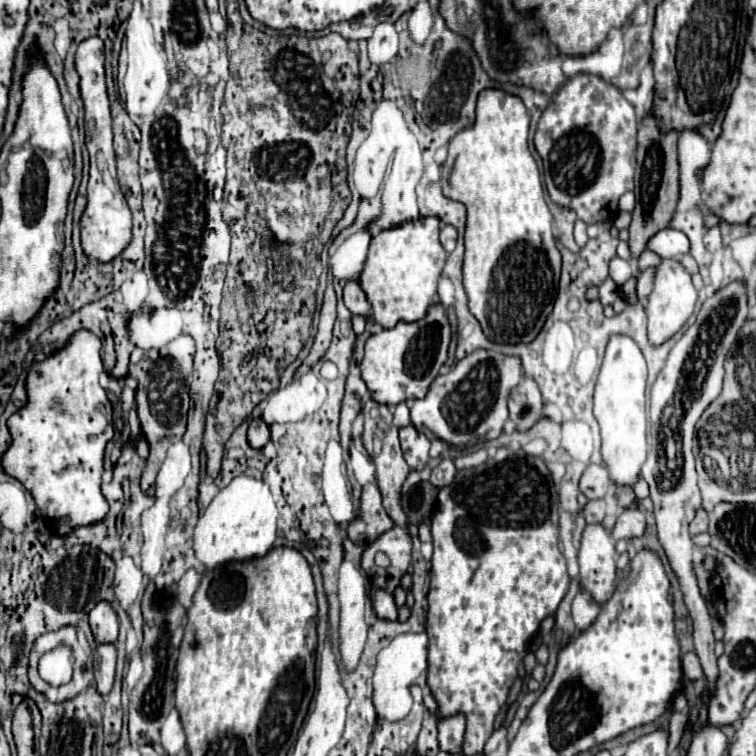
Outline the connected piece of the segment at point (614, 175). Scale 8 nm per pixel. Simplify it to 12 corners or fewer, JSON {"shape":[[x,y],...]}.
{"shape":[[569,78],[533,142],[555,204],[585,224],[633,190],[635,108]]}

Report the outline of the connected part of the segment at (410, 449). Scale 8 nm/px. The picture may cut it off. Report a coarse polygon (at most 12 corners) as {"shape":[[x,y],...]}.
{"shape":[[413,424],[399,430],[411,470],[429,462],[429,438]]}

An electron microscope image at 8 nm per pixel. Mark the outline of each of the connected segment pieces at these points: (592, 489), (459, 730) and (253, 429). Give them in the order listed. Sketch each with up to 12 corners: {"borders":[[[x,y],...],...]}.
{"borders":[[[589,464],[579,490],[589,498],[603,498],[609,486],[605,466]],[[463,714],[439,720],[439,746],[461,752],[467,720]],[[263,418],[249,424],[247,440],[253,448],[269,442],[269,426]]]}

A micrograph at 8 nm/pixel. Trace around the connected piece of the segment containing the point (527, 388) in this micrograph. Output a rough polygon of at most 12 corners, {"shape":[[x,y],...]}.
{"shape":[[525,376],[509,396],[517,430],[541,418],[541,392]]}

